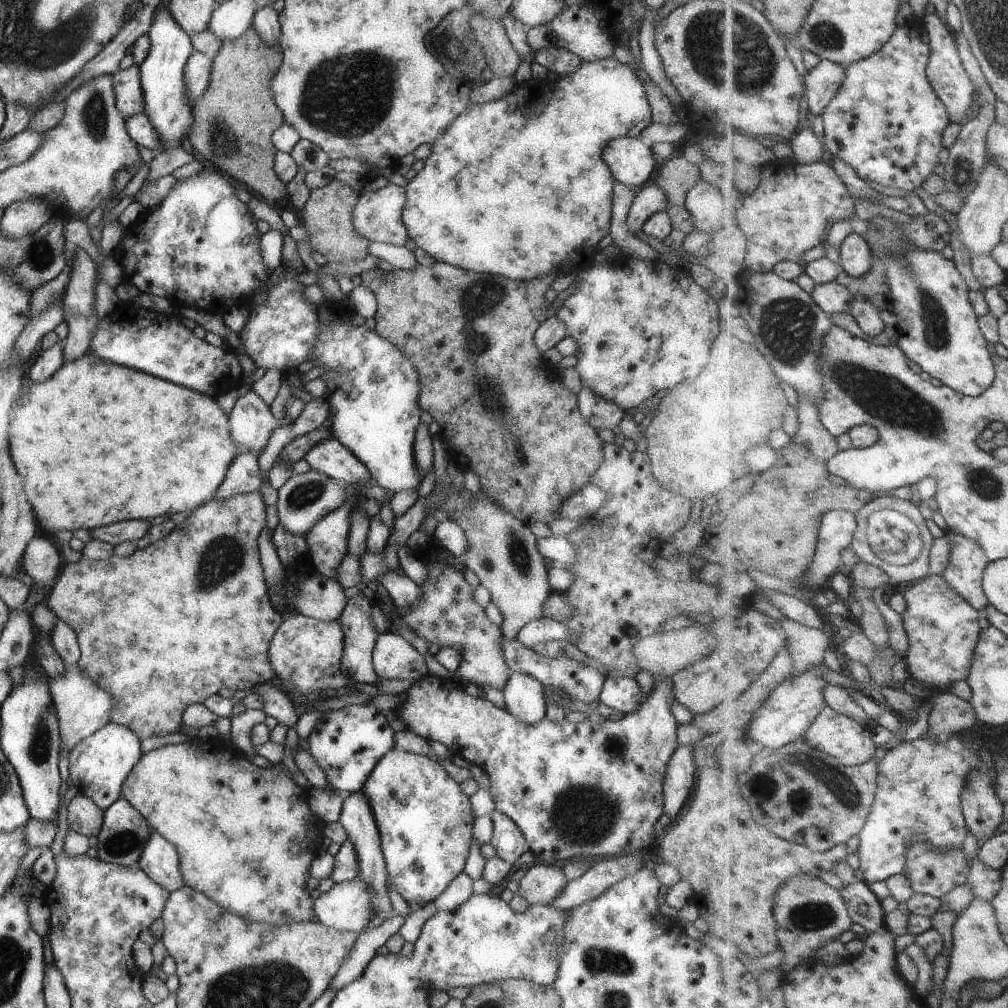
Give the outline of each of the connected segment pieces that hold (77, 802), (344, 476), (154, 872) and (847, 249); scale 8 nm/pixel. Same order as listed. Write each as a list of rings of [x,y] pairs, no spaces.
[[[79,792],[66,802],[66,821],[69,830],[89,838],[96,836],[102,824],[102,811],[87,795]]]
[[[335,438],[321,439],[311,445],[302,459],[311,469],[343,484],[365,486],[370,482],[370,474],[365,465]]]
[[[152,831],[143,843],[135,866],[139,867],[147,878],[170,893],[184,885],[179,863],[174,846],[159,833]]]
[[[852,232],[839,249],[839,266],[852,278],[861,280],[875,266],[874,252],[863,235]]]

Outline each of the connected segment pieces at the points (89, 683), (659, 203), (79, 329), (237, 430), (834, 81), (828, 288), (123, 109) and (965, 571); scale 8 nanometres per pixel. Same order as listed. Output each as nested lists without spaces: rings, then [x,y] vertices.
[[[76,664],[65,665],[64,673],[60,677],[47,681],[58,720],[60,750],[68,753],[76,742],[83,740],[83,737],[89,736],[108,721],[110,693],[99,688],[90,678],[87,678]]]
[[[654,184],[641,186],[633,197],[626,214],[628,234],[640,230],[642,224],[652,215],[669,208],[663,191]]]
[[[73,246],[73,250],[74,256],[72,257],[70,279],[65,285],[64,293],[61,298],[63,321],[68,325],[68,333],[64,338],[62,347],[63,362],[75,360],[75,358],[79,358],[83,353],[87,352],[91,337],[98,324],[97,316],[93,313],[93,291],[96,286],[96,266],[83,249]]]
[[[251,390],[235,400],[227,422],[236,452],[253,452],[256,455],[267,444],[270,432],[279,424],[269,411],[268,404]]]
[[[823,59],[816,69],[808,71],[804,83],[809,113],[813,116],[823,114],[826,106],[838,95],[847,72],[847,66],[827,59]]]
[[[836,281],[827,284],[815,284],[810,295],[829,314],[848,313],[854,301],[852,292],[849,292],[847,287],[837,284]]]
[[[132,64],[111,74],[116,109],[123,120],[132,114],[142,112],[142,88],[138,67]]]
[[[949,526],[945,530],[952,542],[950,565],[942,574],[953,590],[956,590],[977,610],[990,604],[983,588],[983,577],[989,564],[985,551],[975,541],[960,535]]]

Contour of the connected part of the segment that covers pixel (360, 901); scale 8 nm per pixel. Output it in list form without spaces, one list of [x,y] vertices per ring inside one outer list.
[[[361,879],[335,883],[313,900],[313,920],[338,931],[359,934],[374,916],[370,892]]]

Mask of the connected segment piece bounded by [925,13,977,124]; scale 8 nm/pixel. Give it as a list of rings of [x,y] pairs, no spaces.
[[[936,13],[925,16],[925,21],[931,47],[930,62],[926,73],[934,91],[947,107],[950,119],[958,124],[959,120],[967,116],[973,102],[977,102],[973,100],[973,94],[977,93],[976,88],[961,60],[954,32],[947,24],[941,22],[941,18]]]

